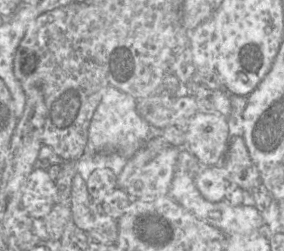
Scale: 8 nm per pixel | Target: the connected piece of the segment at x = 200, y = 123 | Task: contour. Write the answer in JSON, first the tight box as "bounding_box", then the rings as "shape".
{"bounding_box":[185,112,230,166],"shape":[[[198,112],[185,128],[186,149],[206,166],[220,165],[230,141],[228,118]]]}

